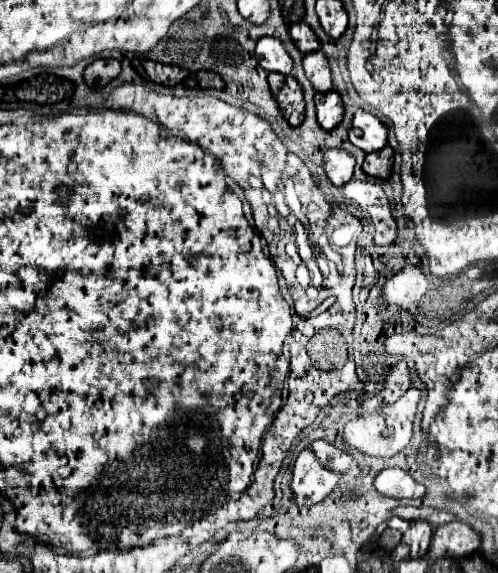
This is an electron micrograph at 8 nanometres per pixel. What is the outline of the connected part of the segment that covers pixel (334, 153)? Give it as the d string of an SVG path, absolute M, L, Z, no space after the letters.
M329 148L325 152L325 172L335 186L345 186L353 176L355 158L343 148Z

